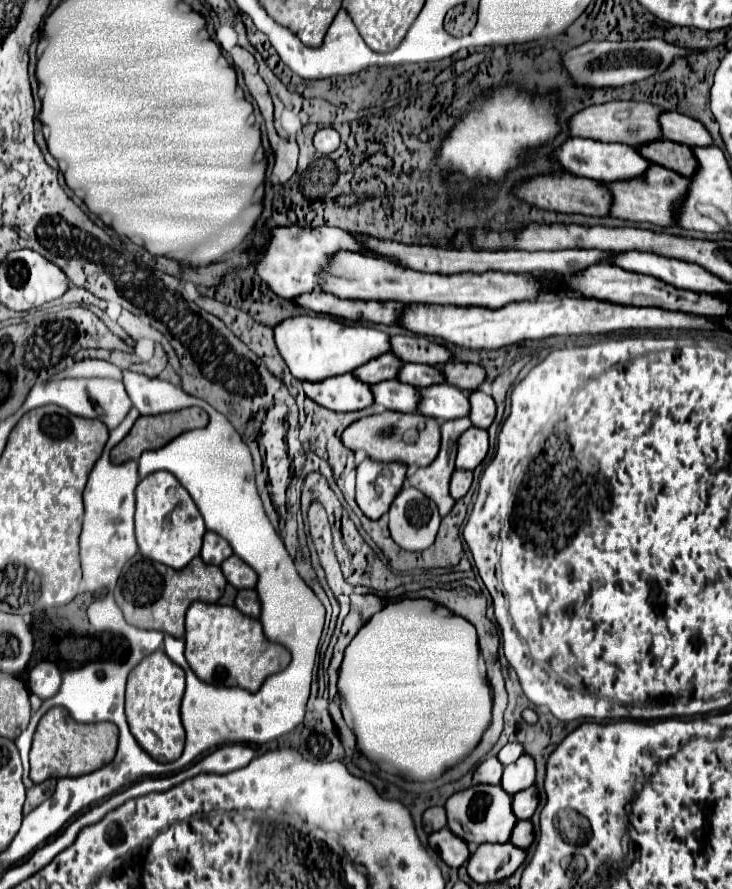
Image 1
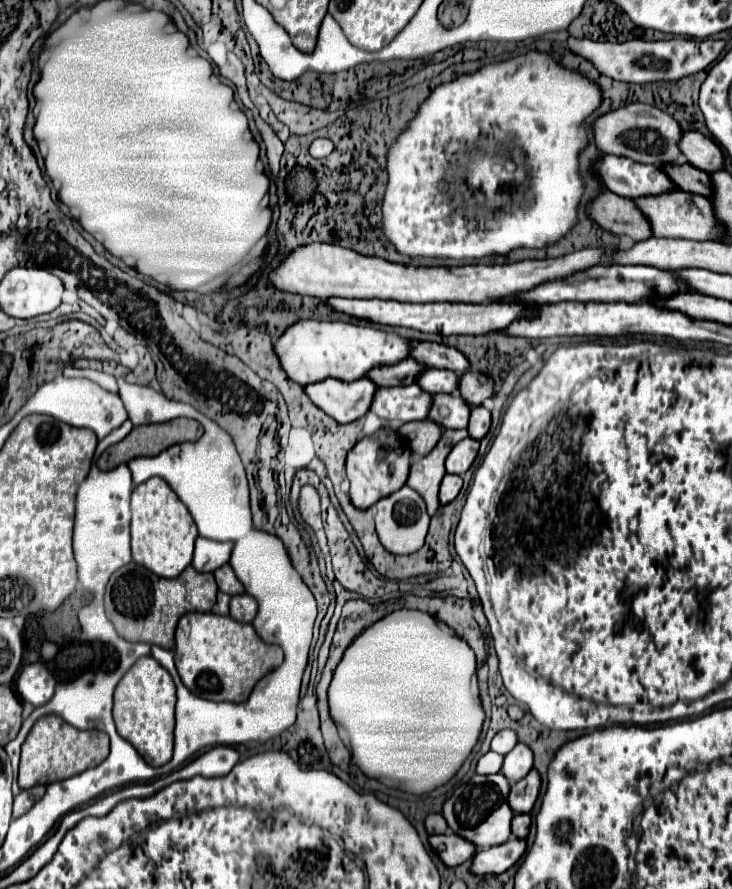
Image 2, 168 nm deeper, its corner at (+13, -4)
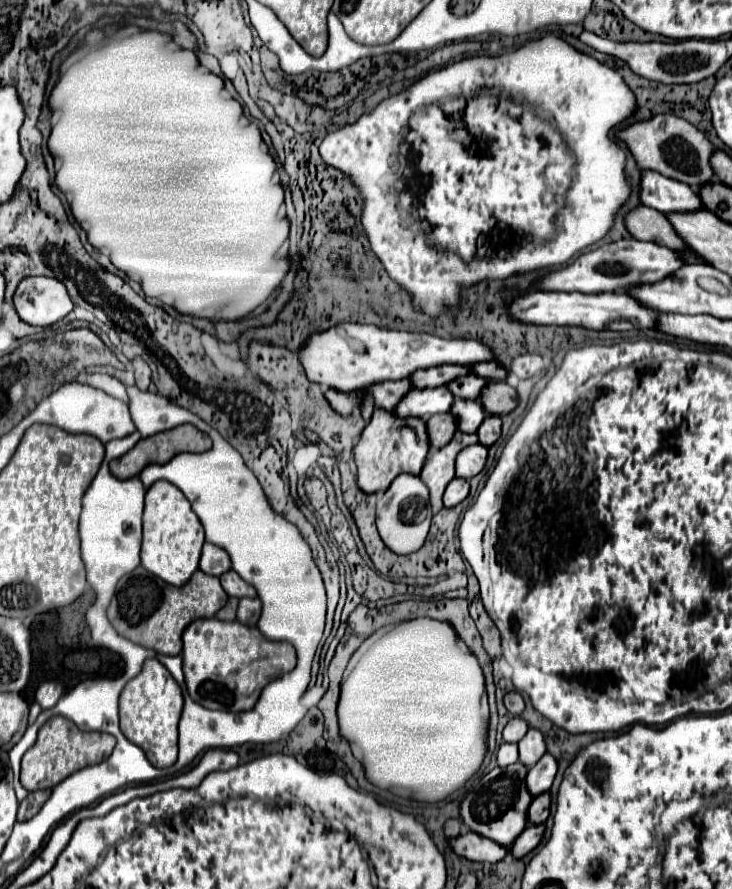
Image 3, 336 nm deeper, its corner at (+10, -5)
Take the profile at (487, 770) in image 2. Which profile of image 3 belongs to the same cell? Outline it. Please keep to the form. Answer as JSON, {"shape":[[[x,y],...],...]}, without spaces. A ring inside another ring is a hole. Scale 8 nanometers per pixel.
{"shape":[[[501,743],[499,751],[497,751],[497,763],[501,767],[505,767],[505,765],[513,765],[517,759],[519,759],[517,743]]]}

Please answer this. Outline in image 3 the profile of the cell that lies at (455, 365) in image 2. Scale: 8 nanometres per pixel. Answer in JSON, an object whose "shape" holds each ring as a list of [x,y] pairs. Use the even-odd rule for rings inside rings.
{"shape":[[[485,361],[485,363],[473,365],[473,367],[475,367],[475,375],[487,377],[489,381],[505,381],[505,377],[507,377],[505,367],[497,361]]]}

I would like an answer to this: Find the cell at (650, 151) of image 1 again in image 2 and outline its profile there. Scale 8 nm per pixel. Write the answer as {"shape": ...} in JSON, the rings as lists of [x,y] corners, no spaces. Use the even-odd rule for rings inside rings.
{"shape":[[[664,164],[662,170],[668,174],[668,178],[680,186],[686,192],[692,194],[702,194],[702,196],[710,196],[712,188],[710,188],[710,176],[704,170],[694,168],[692,164]]]}

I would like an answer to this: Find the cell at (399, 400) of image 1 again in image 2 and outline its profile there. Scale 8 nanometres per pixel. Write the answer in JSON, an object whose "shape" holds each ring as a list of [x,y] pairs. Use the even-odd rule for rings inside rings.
{"shape":[[[418,384],[378,388],[370,412],[386,420],[400,420],[400,424],[406,424],[412,420],[424,420],[428,416],[430,402],[432,394],[424,392]]]}

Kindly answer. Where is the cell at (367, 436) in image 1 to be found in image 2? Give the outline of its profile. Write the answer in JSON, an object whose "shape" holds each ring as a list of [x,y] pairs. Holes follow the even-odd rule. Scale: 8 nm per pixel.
{"shape":[[[418,420],[418,422],[408,422],[408,424],[400,426],[398,434],[408,440],[408,448],[412,450],[412,454],[426,456],[440,440],[442,428],[436,422]]]}

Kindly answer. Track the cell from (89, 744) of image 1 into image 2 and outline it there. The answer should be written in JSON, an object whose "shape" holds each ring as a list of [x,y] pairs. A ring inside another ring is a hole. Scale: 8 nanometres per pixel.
{"shape":[[[48,714],[32,726],[30,734],[26,736],[22,744],[18,784],[20,788],[32,788],[36,784],[50,784],[50,782],[66,780],[88,768],[102,764],[106,756],[108,756],[108,734],[106,732],[78,730],[66,724],[62,718]]]}

